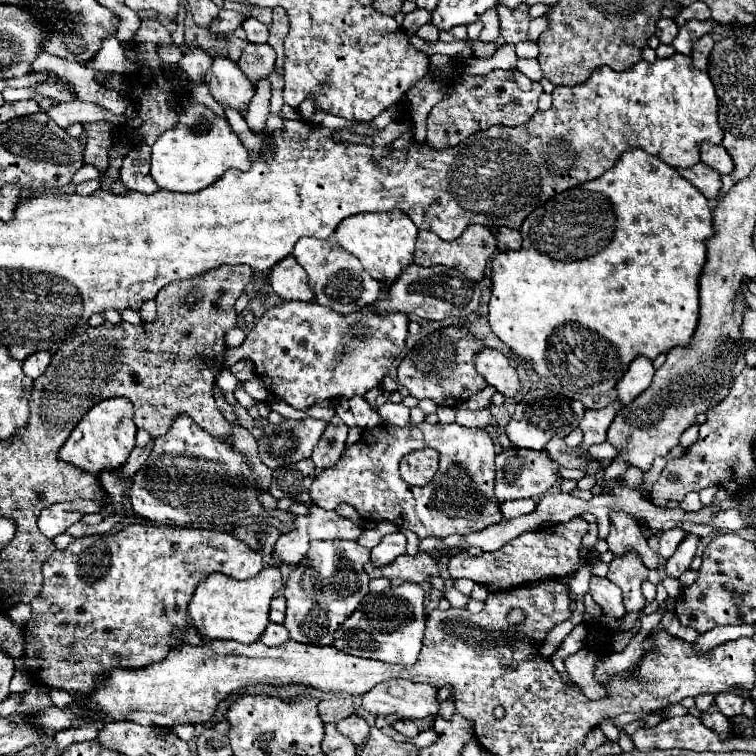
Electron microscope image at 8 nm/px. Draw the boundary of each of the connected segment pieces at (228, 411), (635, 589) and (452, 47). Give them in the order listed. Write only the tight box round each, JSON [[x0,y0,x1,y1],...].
[[214,386,238,424],[608,552,648,612],[408,34,474,60]]

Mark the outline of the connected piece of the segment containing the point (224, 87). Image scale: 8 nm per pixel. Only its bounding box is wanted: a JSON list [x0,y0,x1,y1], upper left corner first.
[202,54,254,110]

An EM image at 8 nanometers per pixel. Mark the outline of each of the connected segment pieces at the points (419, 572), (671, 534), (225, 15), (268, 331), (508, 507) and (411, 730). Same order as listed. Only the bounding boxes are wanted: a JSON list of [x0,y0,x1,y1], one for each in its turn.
[[366,552,438,582],[658,528,688,558],[208,10,246,34],[224,302,408,410],[502,500,536,520],[392,720,420,738]]

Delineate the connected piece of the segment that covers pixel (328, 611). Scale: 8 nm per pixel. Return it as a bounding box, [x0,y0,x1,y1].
[284,540,370,646]

